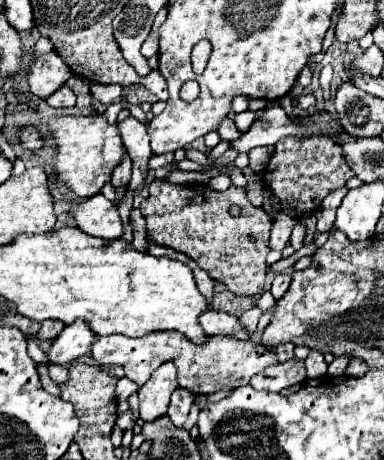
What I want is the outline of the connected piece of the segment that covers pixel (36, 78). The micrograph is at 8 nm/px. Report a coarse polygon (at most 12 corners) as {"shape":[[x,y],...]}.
{"shape":[[56,52],[34,58],[30,92],[48,98],[72,76]]}

